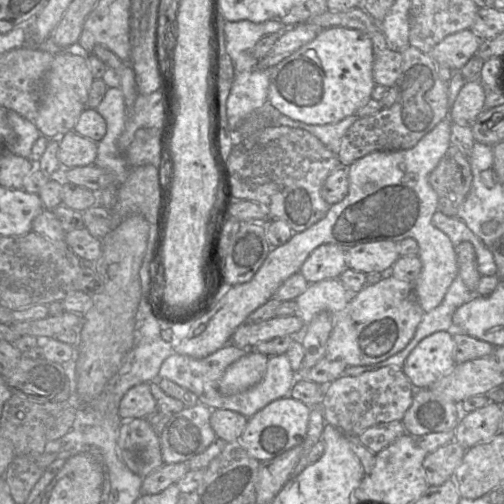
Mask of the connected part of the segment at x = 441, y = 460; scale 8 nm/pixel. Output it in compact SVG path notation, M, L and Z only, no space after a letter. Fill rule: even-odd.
M455 440L427 453L423 460L423 470L429 486L438 486L453 475L460 465L466 449Z

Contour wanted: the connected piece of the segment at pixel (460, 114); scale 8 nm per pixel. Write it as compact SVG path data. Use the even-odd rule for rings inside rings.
M481 81L465 82L450 108L450 120L458 125L472 125L484 110L486 98Z

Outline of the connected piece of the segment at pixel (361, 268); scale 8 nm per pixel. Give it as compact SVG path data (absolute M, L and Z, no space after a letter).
M377 241L346 248L347 268L362 273L386 272L400 257L398 242Z

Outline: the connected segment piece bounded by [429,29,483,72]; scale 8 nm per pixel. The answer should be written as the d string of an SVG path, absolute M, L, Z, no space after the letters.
M461 30L445 37L433 47L429 55L436 63L445 65L454 72L460 72L475 56L482 41L473 30Z

